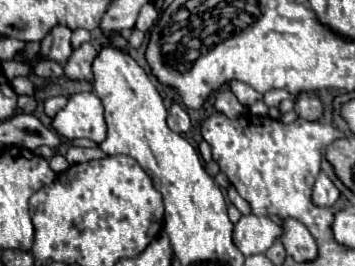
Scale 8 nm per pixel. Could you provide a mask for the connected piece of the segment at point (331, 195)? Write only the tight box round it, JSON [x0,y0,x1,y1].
[313,173,339,207]

